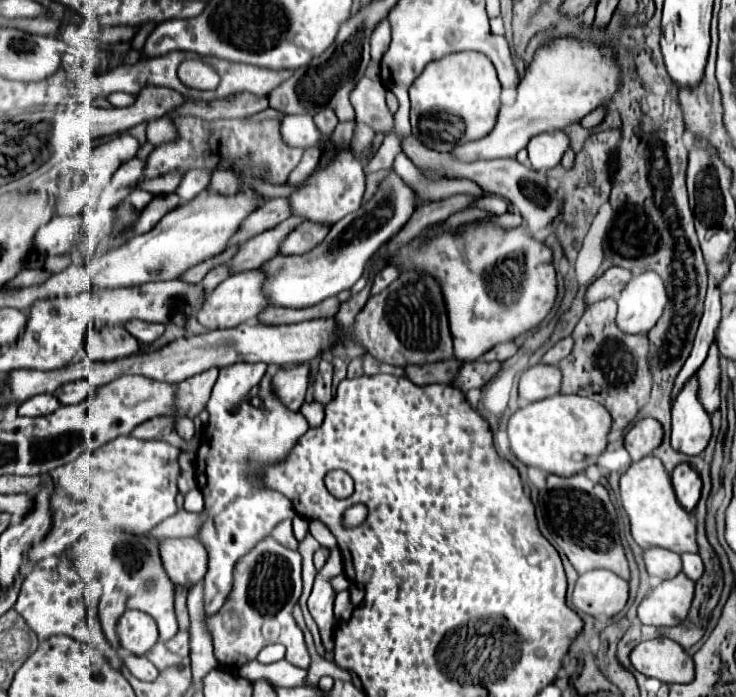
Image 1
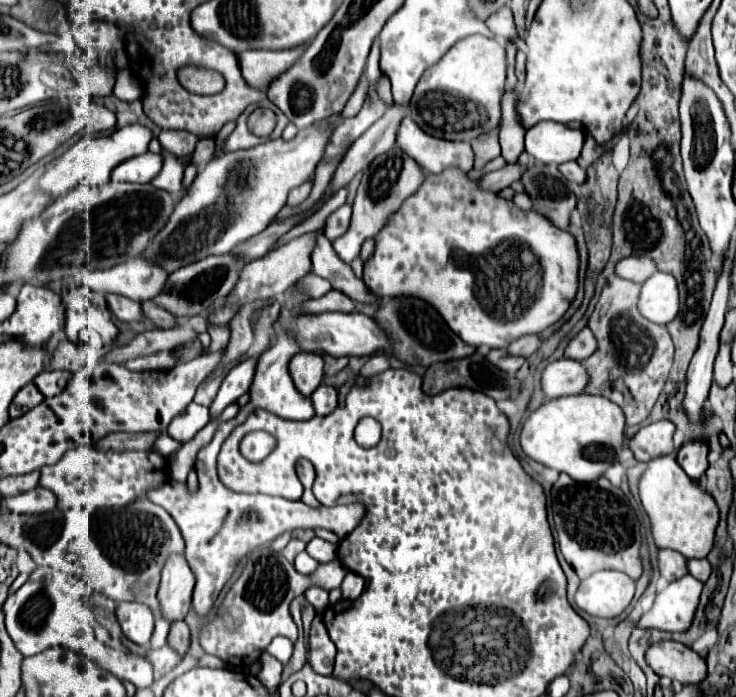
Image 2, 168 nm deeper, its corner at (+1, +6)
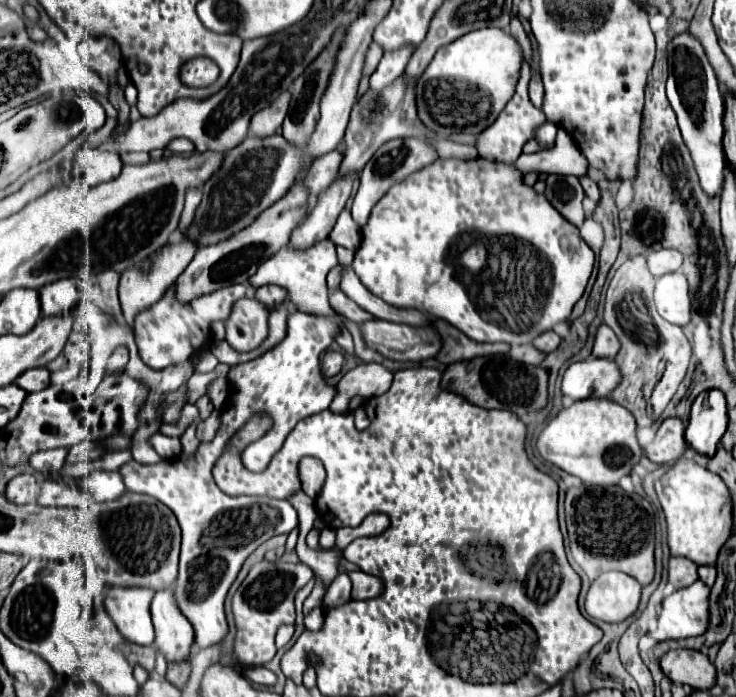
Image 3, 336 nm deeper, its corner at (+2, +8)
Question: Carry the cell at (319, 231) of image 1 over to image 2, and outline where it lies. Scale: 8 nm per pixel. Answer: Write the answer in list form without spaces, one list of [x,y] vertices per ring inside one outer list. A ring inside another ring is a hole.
[[[319,235],[315,239],[315,247],[311,253],[311,263],[313,263],[313,273],[319,277],[325,277],[333,289],[343,291],[351,299],[357,299],[361,303],[373,301],[373,295],[365,287],[361,279],[357,279],[351,271],[349,265],[345,265],[333,251],[331,241],[325,235]]]

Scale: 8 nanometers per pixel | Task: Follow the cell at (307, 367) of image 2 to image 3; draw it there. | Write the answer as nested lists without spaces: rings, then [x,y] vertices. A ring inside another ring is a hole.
[[[328,351],[328,353],[324,355],[322,371],[324,371],[324,375],[334,377],[336,373],[340,373],[342,365],[344,365],[344,355],[342,355],[342,353],[336,353],[336,351]]]

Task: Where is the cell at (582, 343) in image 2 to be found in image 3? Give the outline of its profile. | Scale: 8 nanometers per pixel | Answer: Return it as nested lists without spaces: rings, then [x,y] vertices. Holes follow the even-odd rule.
[[[600,325],[598,333],[596,333],[596,341],[594,341],[594,355],[614,359],[618,355],[618,351],[620,351],[618,335],[608,325]]]

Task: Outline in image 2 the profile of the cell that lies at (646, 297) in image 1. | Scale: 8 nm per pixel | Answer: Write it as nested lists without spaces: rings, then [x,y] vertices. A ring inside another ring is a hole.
[[[657,271],[653,277],[643,281],[637,309],[641,309],[641,315],[653,323],[665,325],[673,321],[679,311],[679,291],[675,277]]]

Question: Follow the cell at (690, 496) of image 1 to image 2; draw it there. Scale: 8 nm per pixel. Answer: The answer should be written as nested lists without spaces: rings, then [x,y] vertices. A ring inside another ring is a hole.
[[[687,441],[677,453],[677,463],[689,475],[689,479],[699,481],[707,471],[707,453],[709,449],[703,441]]]

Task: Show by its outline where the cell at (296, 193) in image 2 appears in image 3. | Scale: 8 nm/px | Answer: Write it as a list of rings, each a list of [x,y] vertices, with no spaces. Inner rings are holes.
[[[336,149],[336,151],[330,151],[328,155],[322,155],[320,159],[316,159],[312,163],[308,177],[306,177],[306,187],[312,197],[316,197],[320,191],[324,191],[336,179],[342,159],[344,159],[344,153],[340,149]]]

